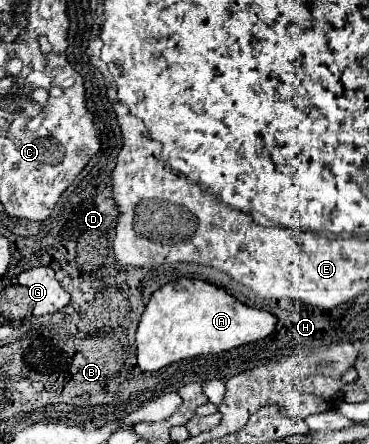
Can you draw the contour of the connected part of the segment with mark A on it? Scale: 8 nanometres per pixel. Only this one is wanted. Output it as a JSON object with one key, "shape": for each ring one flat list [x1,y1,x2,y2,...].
{"shape":[[179,279,157,289,137,327,137,361,141,371,157,371,169,363,221,353,233,347,265,339,273,333,277,317,247,307,227,291,201,279]]}

